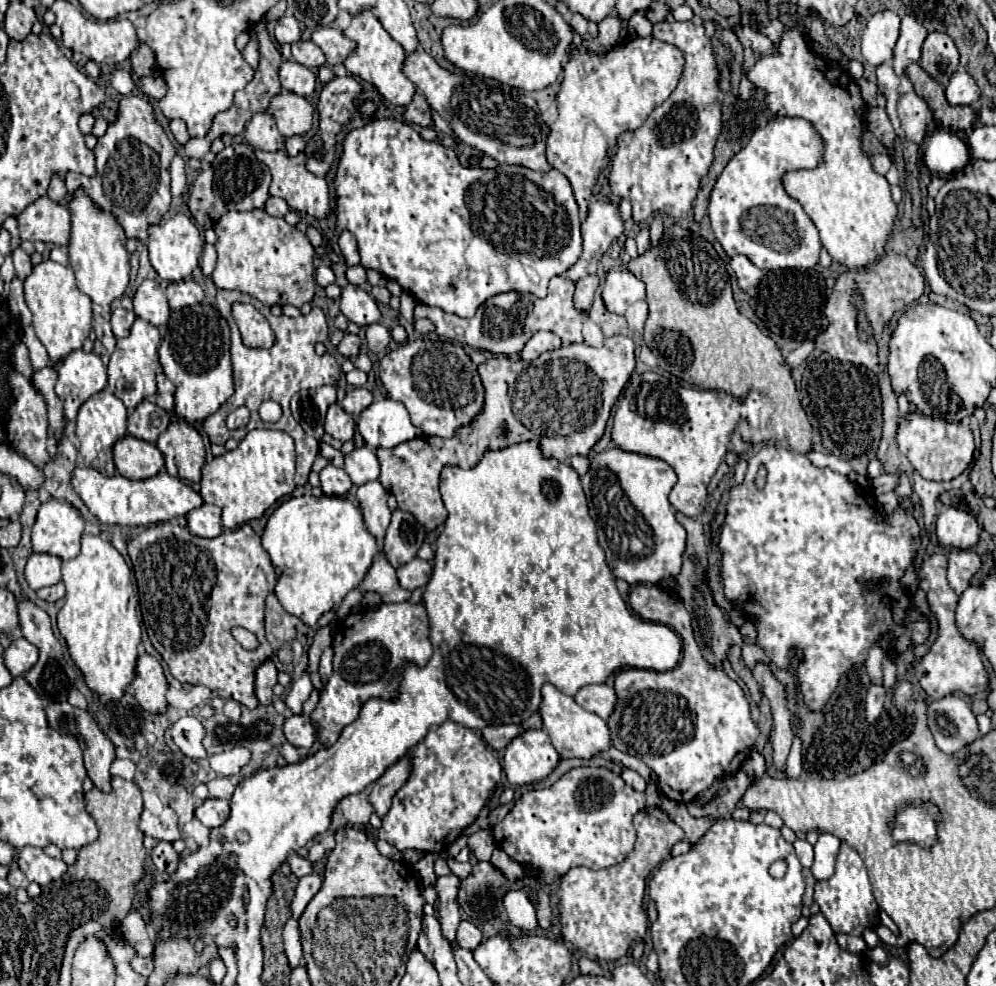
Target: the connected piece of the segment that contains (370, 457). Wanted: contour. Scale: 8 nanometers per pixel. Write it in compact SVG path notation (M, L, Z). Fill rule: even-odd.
M357 447L345 455L343 469L355 485L365 485L379 479L379 461L369 447Z

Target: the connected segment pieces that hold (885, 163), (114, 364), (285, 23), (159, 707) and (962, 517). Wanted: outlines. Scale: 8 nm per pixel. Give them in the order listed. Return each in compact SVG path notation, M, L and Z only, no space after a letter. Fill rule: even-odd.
M873 155L871 163L873 163L873 167L875 167L875 171L879 175L885 175L889 171L889 167L891 167L891 159L887 155Z
M135 319L135 323L131 325L131 333L127 339L117 339L117 347L111 353L111 361L109 361L109 387L107 391L111 391L113 395L117 395L129 409L129 413L149 395L153 395L157 391L155 385L155 369L159 365L157 361L157 347L159 347L161 335L159 329L151 323L147 323L145 319Z
M293 15L279 17L279 21L275 25L275 39L277 39L277 43L295 43L301 39L301 29Z
M141 653L137 659L137 677L131 683L137 703L149 713L167 711L167 679L161 663L149 653Z
M947 507L937 515L937 539L947 549L971 549L979 541L979 525L971 513Z

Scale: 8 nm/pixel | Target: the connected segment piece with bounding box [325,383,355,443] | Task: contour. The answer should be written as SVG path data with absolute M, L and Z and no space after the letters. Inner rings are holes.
M341 383L337 388L337 401L333 405L329 405L327 419L325 419L325 431L333 439L339 439L341 443L353 439L353 433L355 433L355 417L347 415L347 411L343 411L343 407L341 407L341 401L345 395L346 391Z

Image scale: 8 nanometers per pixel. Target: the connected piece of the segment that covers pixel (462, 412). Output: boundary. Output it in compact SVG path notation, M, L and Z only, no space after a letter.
M415 339L403 343L379 361L379 379L387 395L407 407L413 425L423 435L451 437L459 425L467 425L483 407L483 383L477 367L453 341Z

